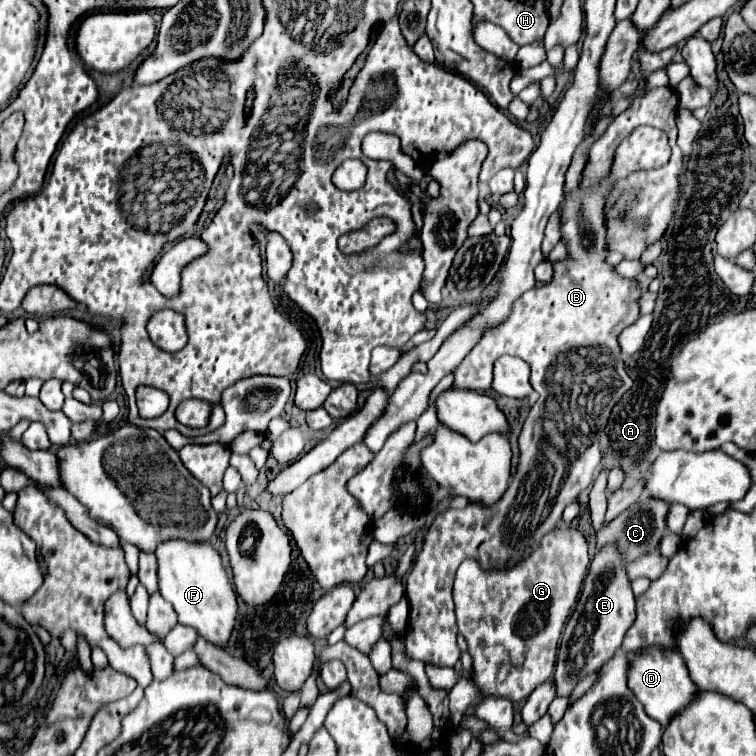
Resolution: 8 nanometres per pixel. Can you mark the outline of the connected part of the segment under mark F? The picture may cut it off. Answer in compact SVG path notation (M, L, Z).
M164 540L156 546L154 554L158 560L160 594L174 606L178 622L196 628L204 640L224 646L230 638L232 626L236 624L238 604L220 554L214 550L214 546L210 542Z

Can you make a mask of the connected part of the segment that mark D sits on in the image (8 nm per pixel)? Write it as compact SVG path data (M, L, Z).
M648 646L642 652L636 652L630 660L628 668L628 688L636 694L636 698L644 704L648 716L658 720L662 728L666 728L668 720L686 704L692 702L692 696L696 694L696 684L692 684L690 676L686 674L686 664L680 658L680 654L672 648L658 648Z

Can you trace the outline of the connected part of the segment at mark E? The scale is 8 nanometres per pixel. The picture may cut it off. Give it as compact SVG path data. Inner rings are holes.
M606 546L594 554L588 576L576 610L566 622L566 628L560 638L558 658L554 668L554 686L556 696L570 696L574 686L586 676L598 672L604 662L608 662L618 646L622 644L624 632L632 626L634 620L634 594L624 572L624 562L614 546Z

